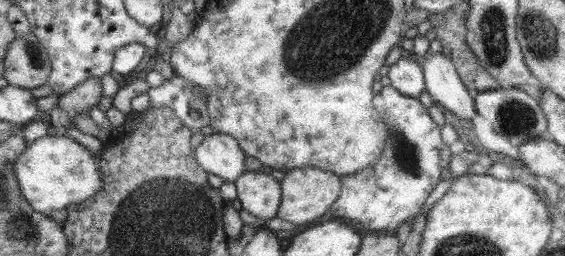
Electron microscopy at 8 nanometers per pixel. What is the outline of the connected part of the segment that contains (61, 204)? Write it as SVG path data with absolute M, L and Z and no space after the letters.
M47 135L28 145L18 158L16 173L23 196L37 212L46 215L51 210L63 210L76 202L86 202L104 187L100 158L67 135Z

